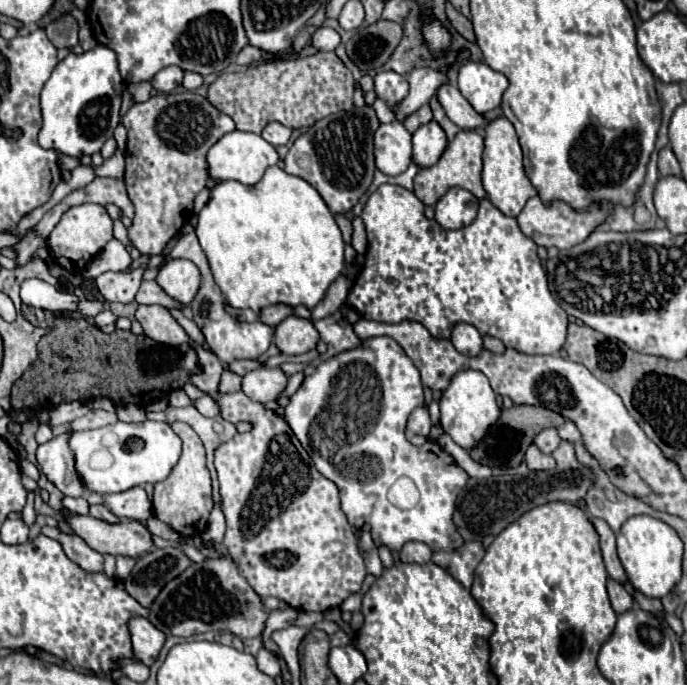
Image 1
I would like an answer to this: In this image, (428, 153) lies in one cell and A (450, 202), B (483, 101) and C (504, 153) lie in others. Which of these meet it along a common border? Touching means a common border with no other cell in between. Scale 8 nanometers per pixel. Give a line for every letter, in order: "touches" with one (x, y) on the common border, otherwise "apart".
A: apart
B: apart
C: apart

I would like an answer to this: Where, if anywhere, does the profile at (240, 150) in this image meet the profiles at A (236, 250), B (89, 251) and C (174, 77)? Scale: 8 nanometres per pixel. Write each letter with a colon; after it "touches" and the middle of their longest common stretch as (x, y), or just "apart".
A: touches (257, 181)
B: apart
C: apart

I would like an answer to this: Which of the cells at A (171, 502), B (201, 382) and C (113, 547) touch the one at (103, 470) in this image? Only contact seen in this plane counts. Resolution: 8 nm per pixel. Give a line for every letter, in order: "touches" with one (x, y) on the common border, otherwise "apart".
A: touches (179, 455)
B: apart
C: apart

